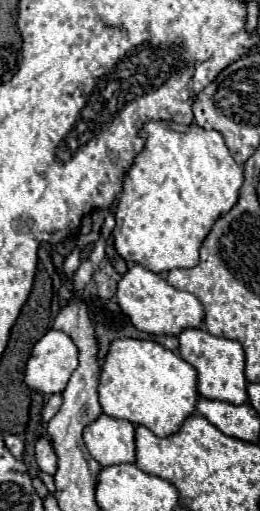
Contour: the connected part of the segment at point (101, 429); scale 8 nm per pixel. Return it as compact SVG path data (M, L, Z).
M102 414L84 428L84 442L96 462L106 466L136 462L136 428L128 420L116 420Z

